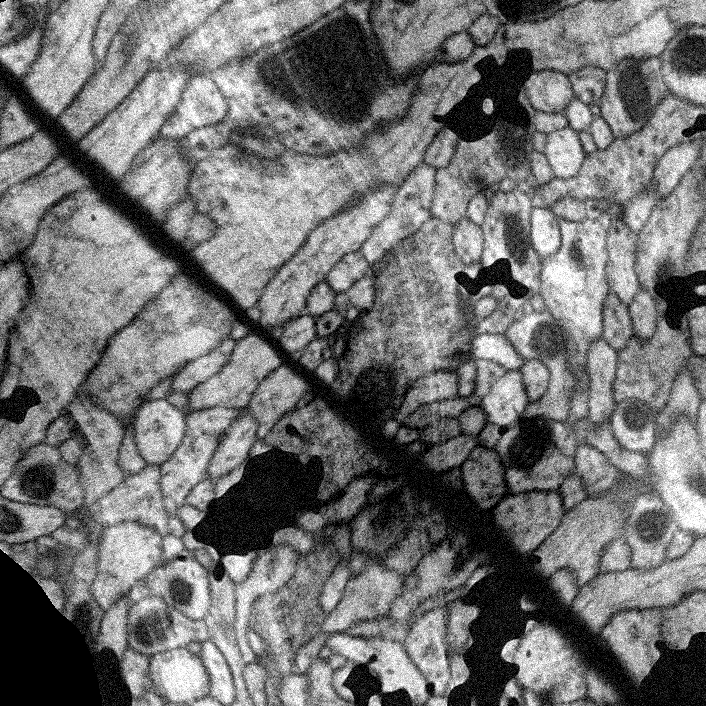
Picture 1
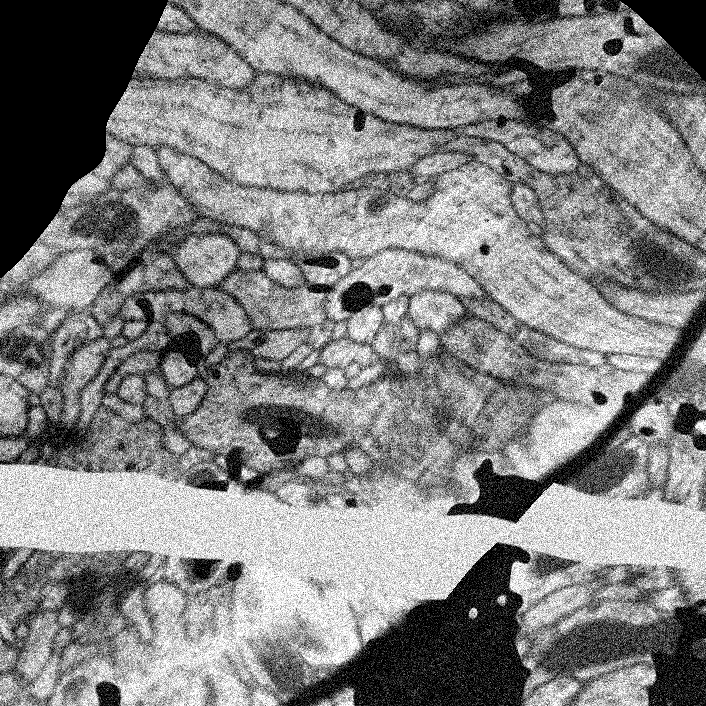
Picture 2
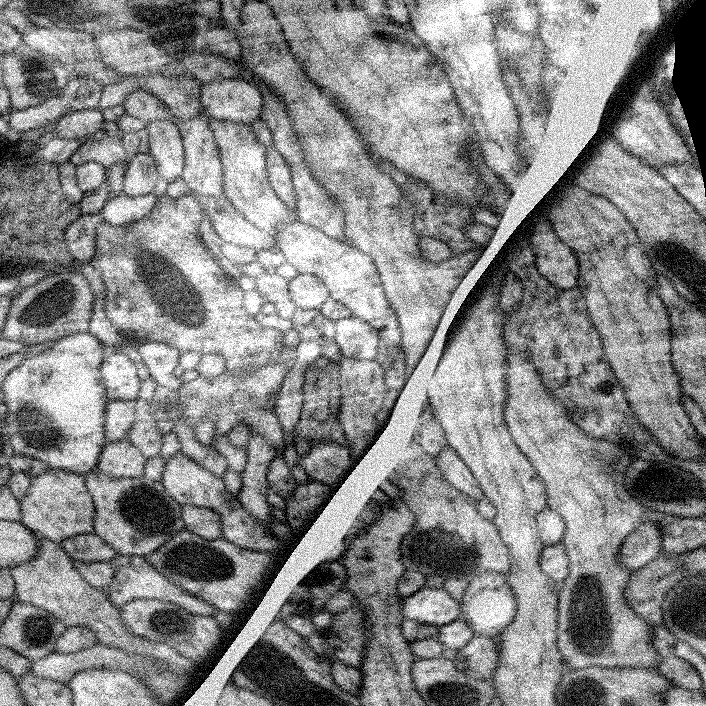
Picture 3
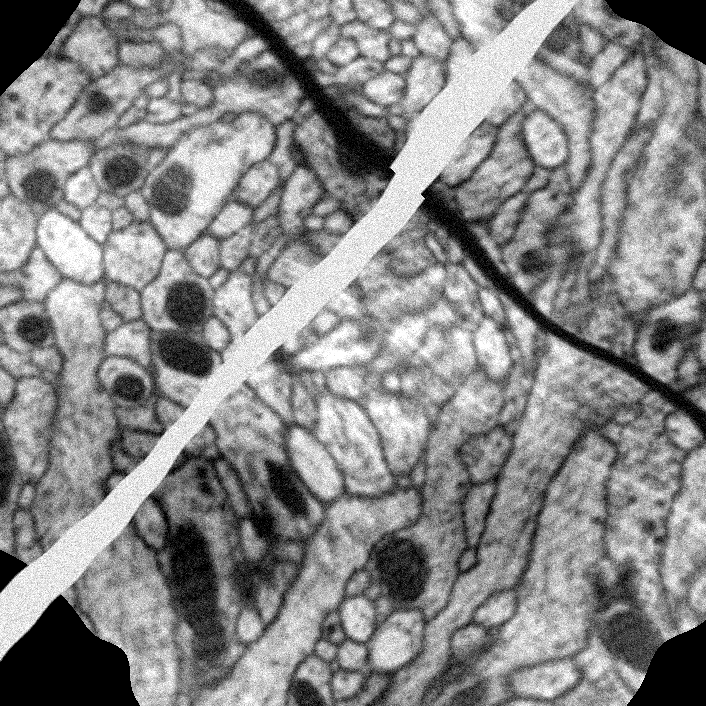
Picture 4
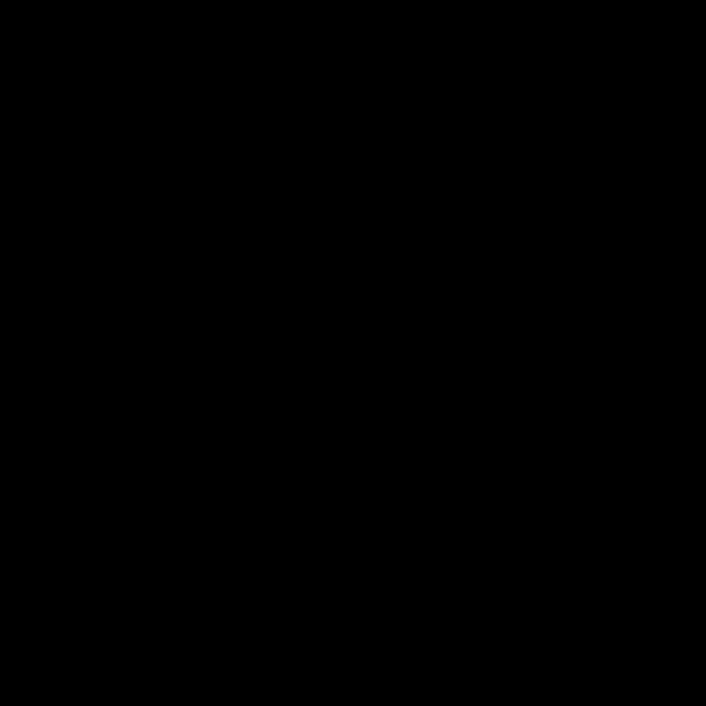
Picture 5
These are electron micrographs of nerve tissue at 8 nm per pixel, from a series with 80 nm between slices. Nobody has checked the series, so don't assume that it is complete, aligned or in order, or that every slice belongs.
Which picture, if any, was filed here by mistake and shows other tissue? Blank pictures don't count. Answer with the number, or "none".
none

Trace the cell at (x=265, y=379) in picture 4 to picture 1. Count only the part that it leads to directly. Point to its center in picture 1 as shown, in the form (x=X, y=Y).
(x=505, y=402)

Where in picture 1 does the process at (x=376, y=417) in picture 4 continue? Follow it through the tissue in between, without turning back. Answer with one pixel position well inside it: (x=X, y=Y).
(x=468, y=237)

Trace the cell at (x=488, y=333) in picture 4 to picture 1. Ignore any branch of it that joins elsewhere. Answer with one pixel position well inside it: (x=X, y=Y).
(x=353, y=267)

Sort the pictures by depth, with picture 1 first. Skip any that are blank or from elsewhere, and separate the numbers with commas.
1, 2, 3, 4

